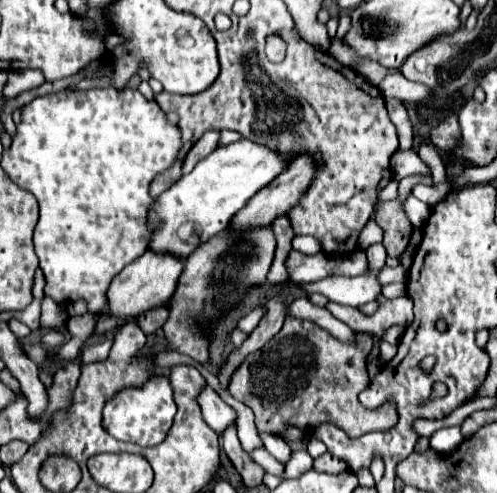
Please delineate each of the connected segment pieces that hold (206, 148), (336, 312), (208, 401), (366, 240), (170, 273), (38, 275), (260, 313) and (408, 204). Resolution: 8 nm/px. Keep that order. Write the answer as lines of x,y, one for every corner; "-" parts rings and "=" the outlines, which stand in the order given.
209,131
197,143
193,143
193,149
189,149
189,153
183,159
183,173
189,173
199,159
203,159
211,151
215,151
217,149
217,139
219,139
219,133
=
381,295
377,297
377,303
379,303
379,309
373,315
363,315
359,309
331,302
327,303
327,309
337,319
347,323
353,331
373,335
379,341
379,361
385,363
397,353
397,347
387,343
383,335
393,325
411,325
413,323
413,303
407,295
401,295
397,299
387,299
=
205,385
205,389
201,389
201,393
197,395
197,403
201,405
203,419
209,423
211,429
215,429
215,433
223,433
225,427
237,419
235,409
229,407
221,399
221,395
215,393
215,389
209,385
=
371,217
371,219
367,221
367,225
363,227
361,235
359,235
359,247
361,247
361,251
363,251
363,249
367,249
369,245
379,243
381,239
383,239
383,231
381,231
379,225
375,223
375,219
=
147,251
137,261
127,265
111,281
111,285
107,289
107,311
103,311
103,315
111,315
111,317
117,317
117,319
131,319
131,317
137,317
137,315
149,311
149,309
163,305
175,293
181,269
183,269
181,259
=
38,267
34,275
34,283
32,289
33,297
41,300
44,297
44,287
44,275
41,273
41,269
=
262,305
255,308
253,311
245,315
240,319
237,324
237,328
245,333
251,333
259,324
261,318
266,314
266,307
=
407,195
407,197
403,199
401,207
403,207
405,215
409,217
409,221
411,221
411,217
415,217
415,219
417,219
417,221
411,221
415,227
421,227
421,225
423,225
423,221
429,217
429,207
427,207
423,201
415,199
413,195

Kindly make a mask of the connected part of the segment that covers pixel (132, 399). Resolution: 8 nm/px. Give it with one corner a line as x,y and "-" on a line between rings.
153,377
139,389
123,389
103,409
105,429
119,441
131,441
141,447
153,447
161,443
173,423
177,407
173,403
173,391
167,377

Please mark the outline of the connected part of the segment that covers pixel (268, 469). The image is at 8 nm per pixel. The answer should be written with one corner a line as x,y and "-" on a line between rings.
255,449
255,451
251,453
251,457
253,457
255,463
259,463
259,465
265,469
265,473
273,473
273,475
277,475
277,477
281,477
281,475
285,473
285,463
277,461
267,449

